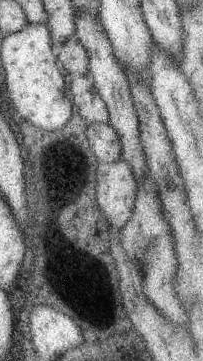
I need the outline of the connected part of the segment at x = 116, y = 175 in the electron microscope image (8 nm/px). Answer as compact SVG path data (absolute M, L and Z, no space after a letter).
M121 160L113 163L98 162L95 185L97 209L110 226L121 229L131 217L137 189L135 177L133 177L129 165Z

